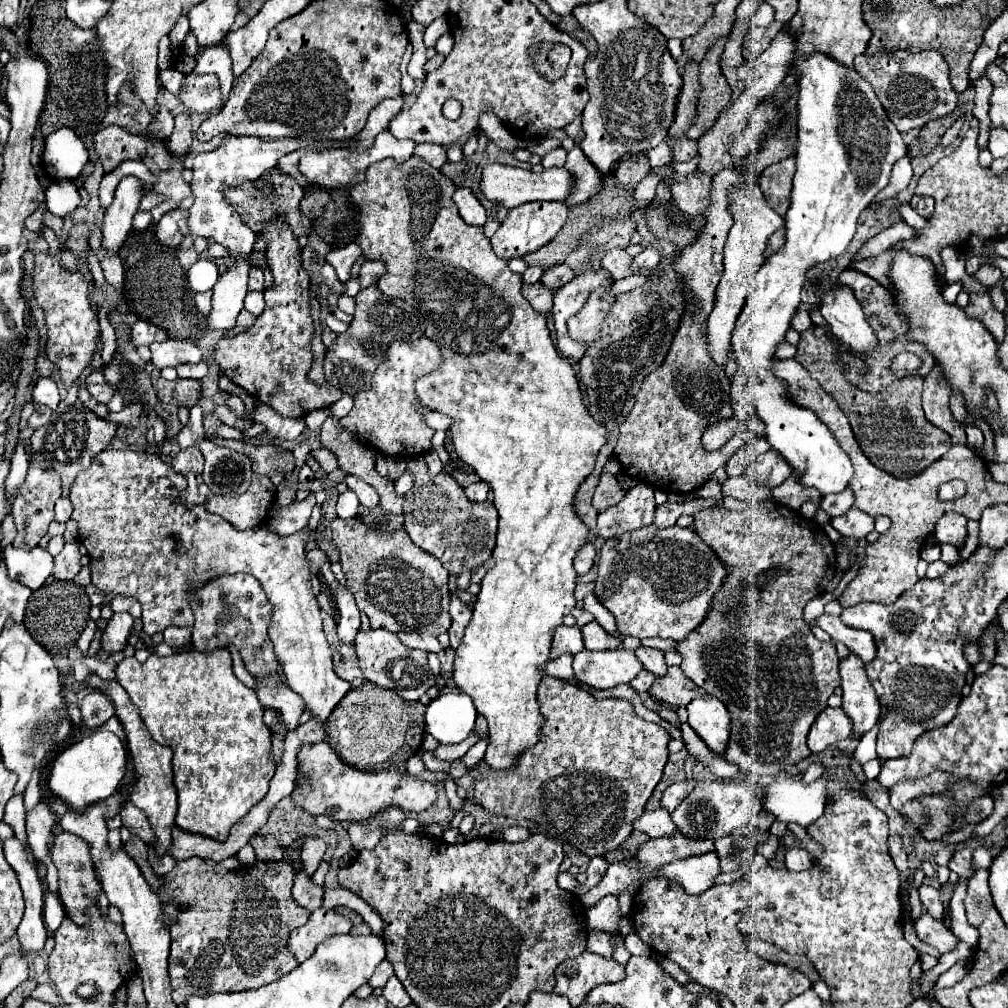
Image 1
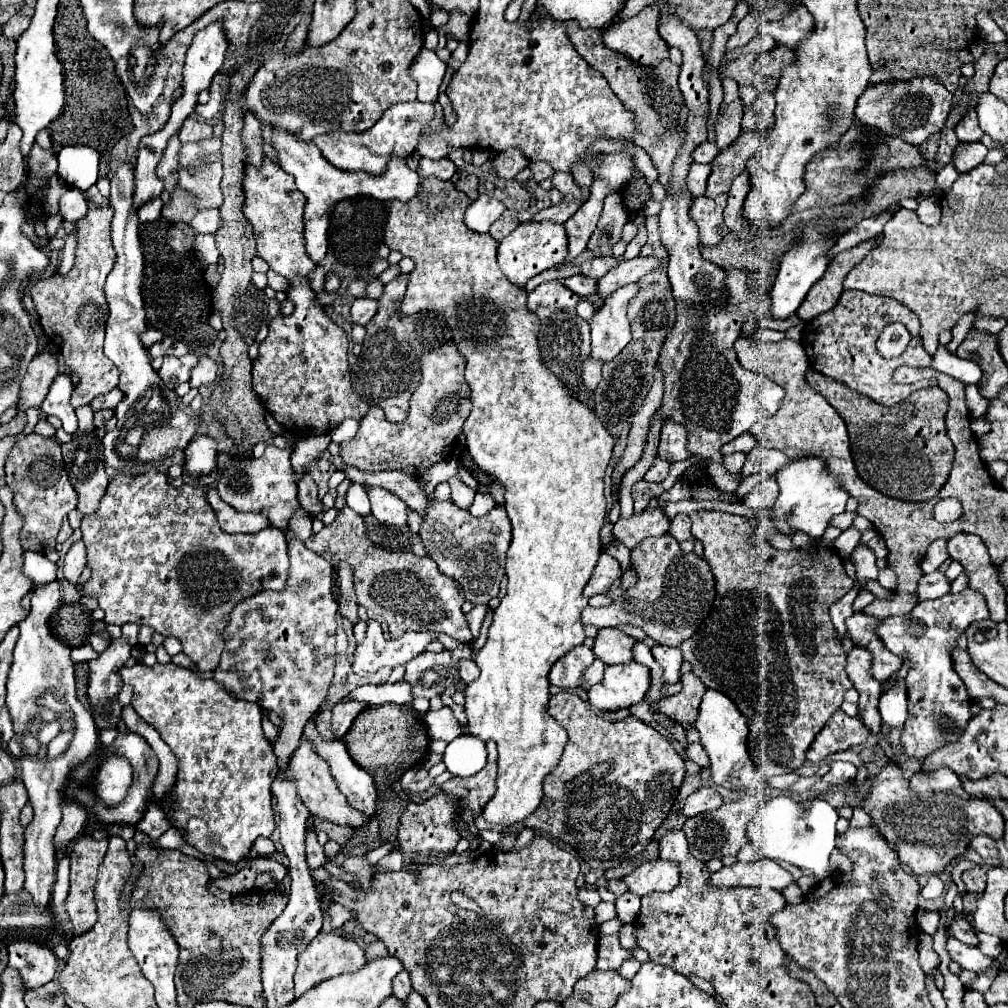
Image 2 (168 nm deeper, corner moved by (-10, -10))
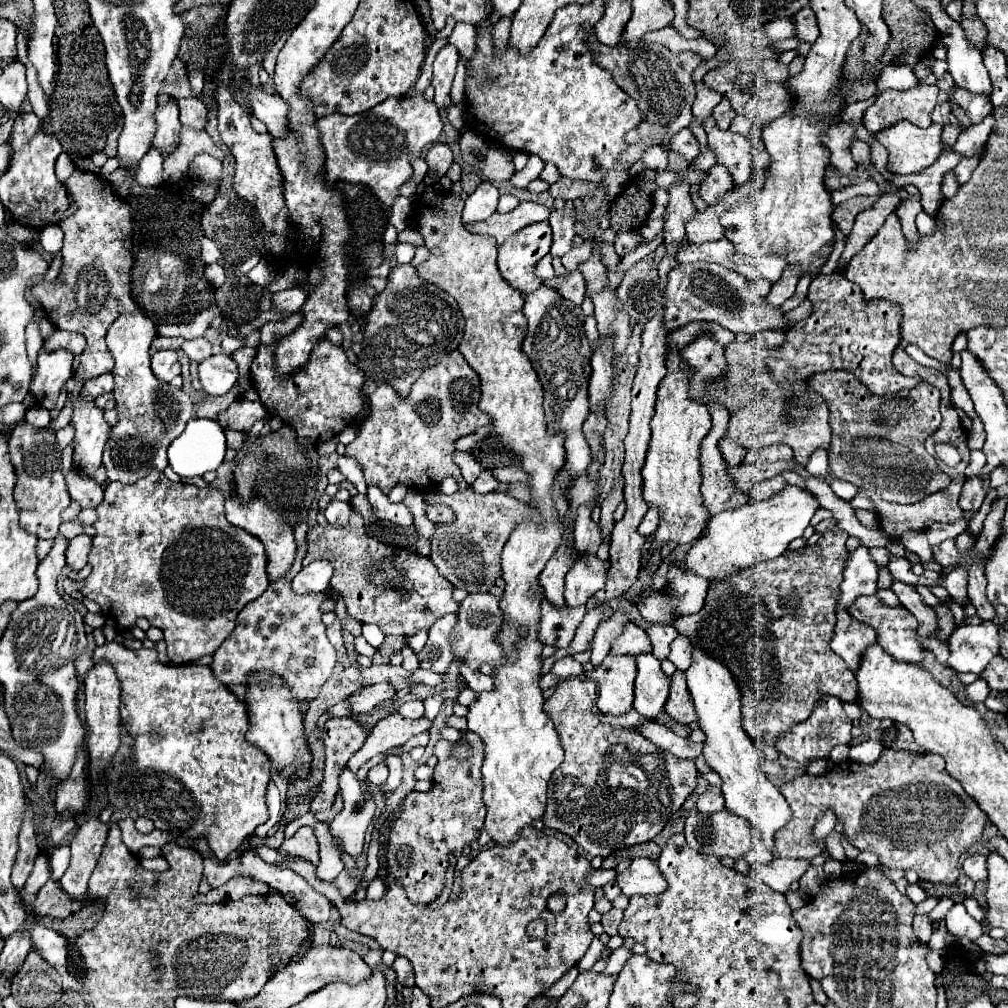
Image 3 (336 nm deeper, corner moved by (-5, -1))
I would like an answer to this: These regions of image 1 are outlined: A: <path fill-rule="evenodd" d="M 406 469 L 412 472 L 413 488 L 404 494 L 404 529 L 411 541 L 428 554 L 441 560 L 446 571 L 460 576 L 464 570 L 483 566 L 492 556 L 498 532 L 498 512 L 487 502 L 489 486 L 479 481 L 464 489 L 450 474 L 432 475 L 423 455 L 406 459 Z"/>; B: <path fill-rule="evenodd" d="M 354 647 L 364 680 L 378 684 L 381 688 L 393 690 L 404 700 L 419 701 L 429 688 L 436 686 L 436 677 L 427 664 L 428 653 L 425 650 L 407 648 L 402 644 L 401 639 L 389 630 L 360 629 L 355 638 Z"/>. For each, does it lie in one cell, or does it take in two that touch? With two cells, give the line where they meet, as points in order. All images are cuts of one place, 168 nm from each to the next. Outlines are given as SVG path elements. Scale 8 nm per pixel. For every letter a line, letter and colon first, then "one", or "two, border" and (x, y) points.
A: two, border (464, 489), (464, 495), (468, 499), (472, 501), (485, 501)
B: one

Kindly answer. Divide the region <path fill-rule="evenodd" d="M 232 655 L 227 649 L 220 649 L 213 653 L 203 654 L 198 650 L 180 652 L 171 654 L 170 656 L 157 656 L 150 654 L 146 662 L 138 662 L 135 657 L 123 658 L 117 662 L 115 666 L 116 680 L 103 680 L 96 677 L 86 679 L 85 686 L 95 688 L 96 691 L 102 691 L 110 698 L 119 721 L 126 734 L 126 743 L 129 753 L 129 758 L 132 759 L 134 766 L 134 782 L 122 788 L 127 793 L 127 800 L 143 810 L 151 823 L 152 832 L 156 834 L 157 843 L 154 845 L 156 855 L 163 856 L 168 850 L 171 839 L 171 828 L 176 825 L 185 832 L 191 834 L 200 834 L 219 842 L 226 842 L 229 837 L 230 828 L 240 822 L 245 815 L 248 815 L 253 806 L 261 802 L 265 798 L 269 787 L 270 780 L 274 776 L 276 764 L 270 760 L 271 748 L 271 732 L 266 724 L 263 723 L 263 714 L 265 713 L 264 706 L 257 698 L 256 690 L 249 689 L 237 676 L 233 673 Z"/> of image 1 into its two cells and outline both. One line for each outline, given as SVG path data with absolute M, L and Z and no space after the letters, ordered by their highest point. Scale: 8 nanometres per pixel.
M220 649L213 653L203 654L198 650L180 652L170 656L157 656L150 654L146 662L138 662L135 657L123 658L115 666L116 680L124 688L125 693L129 695L131 702L140 710L141 719L145 721L145 726L149 730L154 740L161 745L169 746L173 750L172 769L174 773L174 785L177 792L177 815L175 816L175 825L185 832L191 834L200 834L219 842L226 842L229 837L230 828L240 822L245 815L248 815L253 806L265 798L269 787L270 780L274 776L276 764L270 760L271 732L266 724L263 723L264 706L257 698L256 690L249 689L233 673L232 655L227 649Z
M96 677L86 679L85 686L102 691L110 698L119 721L126 734L129 758L134 766L134 782L122 788L127 793L127 800L143 810L151 823L152 832L156 834L157 843L154 845L156 855L163 856L168 850L171 839L171 828L175 825L177 815L177 792L174 785L172 769L173 750L156 742L141 719L140 710L131 702L129 695L117 681L103 680Z

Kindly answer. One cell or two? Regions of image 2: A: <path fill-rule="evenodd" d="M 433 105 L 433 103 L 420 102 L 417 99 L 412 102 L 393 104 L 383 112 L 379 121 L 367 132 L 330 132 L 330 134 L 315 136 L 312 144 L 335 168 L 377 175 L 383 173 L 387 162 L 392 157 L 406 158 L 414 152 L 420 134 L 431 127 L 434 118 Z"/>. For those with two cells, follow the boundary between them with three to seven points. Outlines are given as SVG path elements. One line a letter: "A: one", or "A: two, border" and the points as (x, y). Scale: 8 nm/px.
A: one

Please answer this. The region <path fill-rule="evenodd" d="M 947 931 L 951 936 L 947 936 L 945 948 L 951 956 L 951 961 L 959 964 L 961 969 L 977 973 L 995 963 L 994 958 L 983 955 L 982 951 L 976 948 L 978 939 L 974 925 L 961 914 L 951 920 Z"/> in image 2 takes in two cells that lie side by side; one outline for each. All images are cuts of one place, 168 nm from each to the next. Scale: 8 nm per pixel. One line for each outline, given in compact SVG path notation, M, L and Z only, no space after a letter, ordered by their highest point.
M957 914L957 916L951 920L947 931L951 936L954 936L956 940L967 944L967 946L978 946L978 939L973 923L962 917L961 914Z
M947 936L946 943L945 948L949 952L949 956L951 956L951 961L959 964L961 969L972 970L977 973L995 963L994 958L983 955L982 951L978 950L976 946L967 946L967 944L956 940L954 936Z

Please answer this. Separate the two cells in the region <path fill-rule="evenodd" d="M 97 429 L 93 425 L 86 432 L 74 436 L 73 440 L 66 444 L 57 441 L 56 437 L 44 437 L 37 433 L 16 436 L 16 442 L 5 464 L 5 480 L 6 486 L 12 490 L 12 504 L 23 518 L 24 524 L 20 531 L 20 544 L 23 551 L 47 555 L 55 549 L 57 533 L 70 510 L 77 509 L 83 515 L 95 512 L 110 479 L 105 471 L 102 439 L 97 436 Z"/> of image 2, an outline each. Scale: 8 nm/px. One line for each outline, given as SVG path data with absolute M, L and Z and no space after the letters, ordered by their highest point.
M95 425L86 432L74 436L70 442L61 443L61 450L64 461L64 468L73 489L76 490L78 503L76 509L83 515L92 514L98 507L99 502L105 494L110 476L107 476L106 463L103 457L102 439L97 436Z
M32 433L16 436L5 464L5 480L12 490L12 504L23 518L20 544L23 551L45 554L55 549L57 533L70 510L76 509L78 496L64 468L61 443L56 437Z

